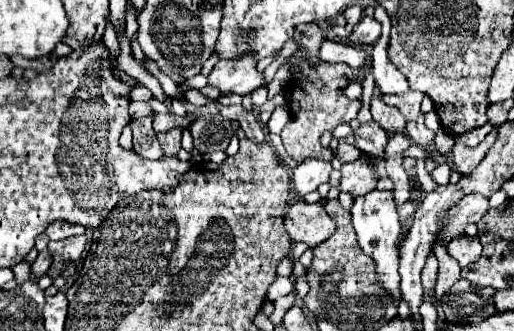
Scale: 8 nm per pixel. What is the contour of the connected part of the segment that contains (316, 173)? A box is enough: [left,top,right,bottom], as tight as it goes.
[293,159,331,195]

